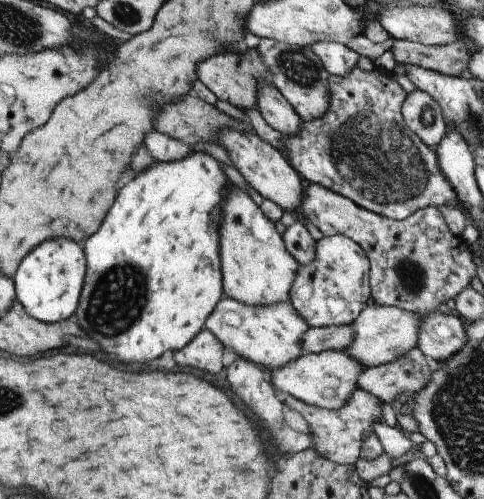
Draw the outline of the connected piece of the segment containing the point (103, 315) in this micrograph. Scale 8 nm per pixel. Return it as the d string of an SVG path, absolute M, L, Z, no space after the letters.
M193 150L180 161L146 169L120 189L98 231L82 243L87 270L76 317L80 329L94 337L108 355L116 355L124 363L148 363L165 351L178 351L200 333L218 300L224 297L218 243L220 213L212 217L212 209L220 209L218 205L222 205L231 185L223 166L209 154Z

